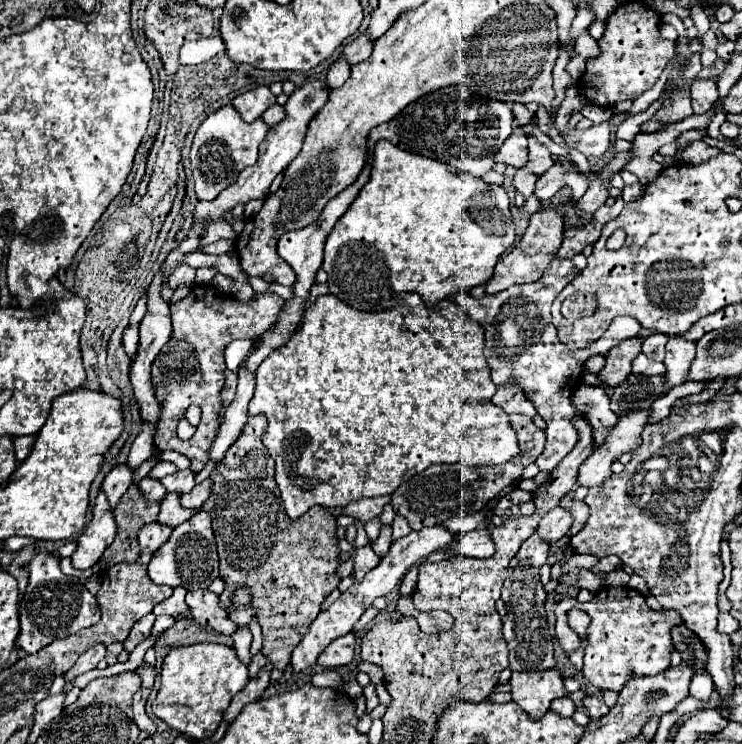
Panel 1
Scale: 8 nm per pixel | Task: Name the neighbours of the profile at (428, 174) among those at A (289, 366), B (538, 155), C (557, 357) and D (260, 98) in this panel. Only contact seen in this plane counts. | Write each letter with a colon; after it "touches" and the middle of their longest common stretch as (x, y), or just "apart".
A: touches (360, 309)
B: apart
C: touches (461, 292)
D: apart

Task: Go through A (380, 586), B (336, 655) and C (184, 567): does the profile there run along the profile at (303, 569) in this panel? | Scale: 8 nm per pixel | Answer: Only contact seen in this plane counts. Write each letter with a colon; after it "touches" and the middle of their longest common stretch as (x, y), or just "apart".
A: touches (303, 636)
B: apart
C: touches (214, 538)

